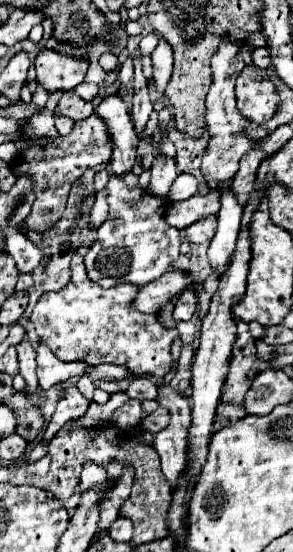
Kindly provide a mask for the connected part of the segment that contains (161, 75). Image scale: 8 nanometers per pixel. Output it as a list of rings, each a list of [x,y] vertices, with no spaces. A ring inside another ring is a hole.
[[[160,39],[158,47],[152,51],[150,57],[152,57],[152,69],[154,69],[154,79],[152,79],[154,89],[158,93],[164,93],[172,75],[172,65],[174,65],[170,43],[166,39]]]

